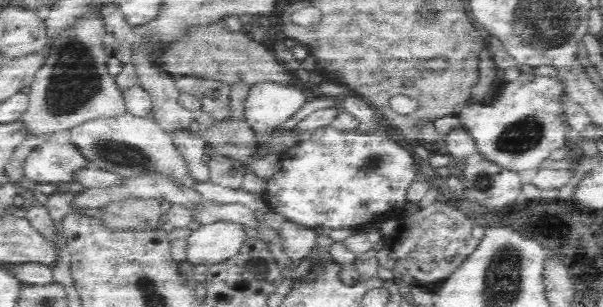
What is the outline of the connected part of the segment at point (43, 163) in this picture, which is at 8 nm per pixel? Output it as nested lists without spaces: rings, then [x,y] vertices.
[[[51,139],[32,149],[24,163],[25,178],[34,184],[53,184],[69,182],[71,174],[82,165],[87,165],[80,153],[69,143],[59,143]]]

